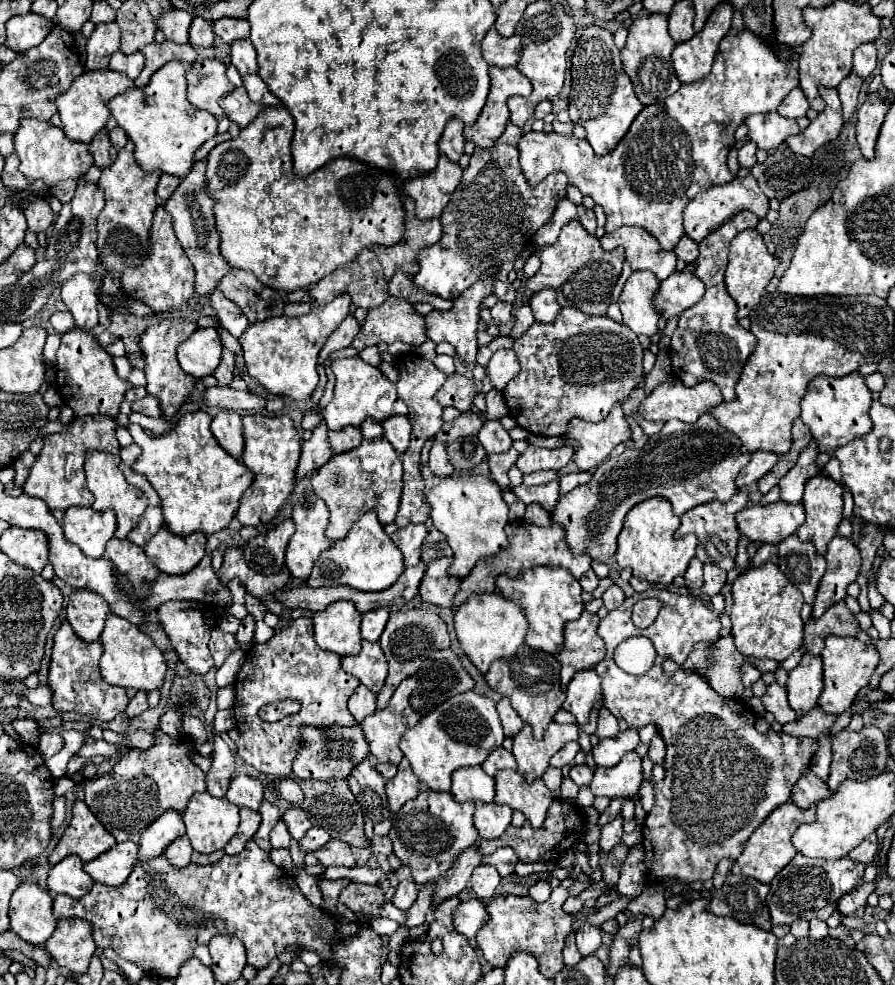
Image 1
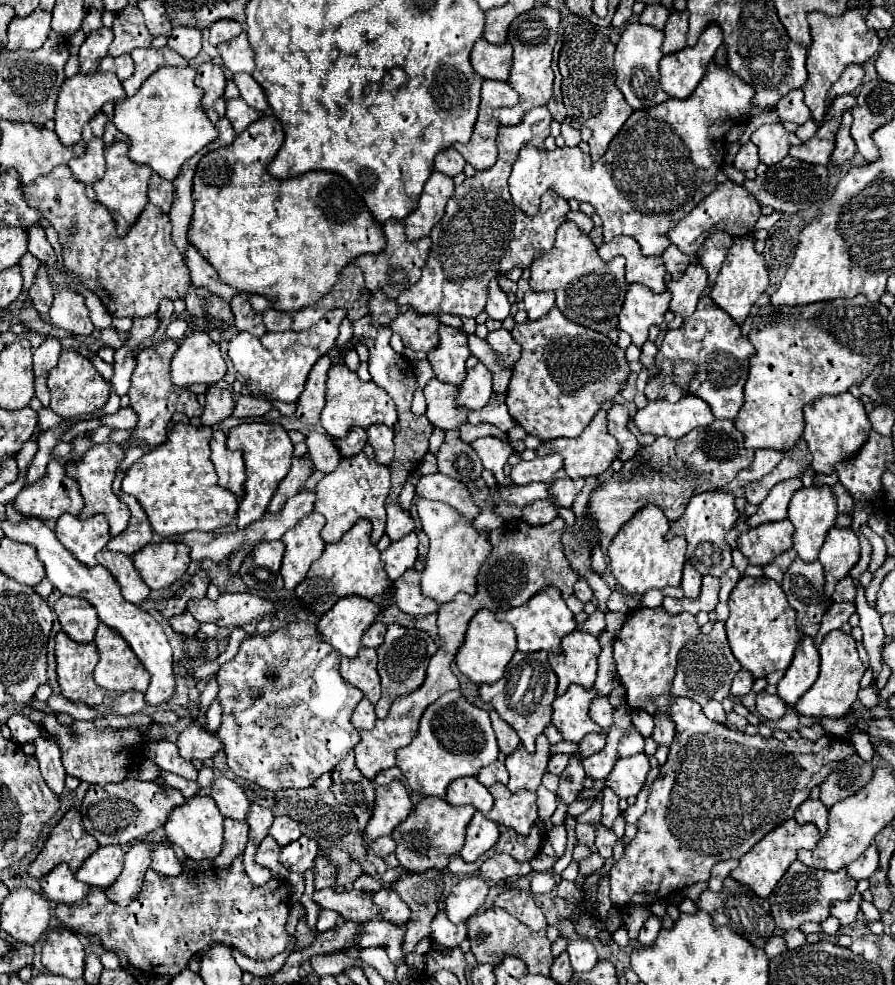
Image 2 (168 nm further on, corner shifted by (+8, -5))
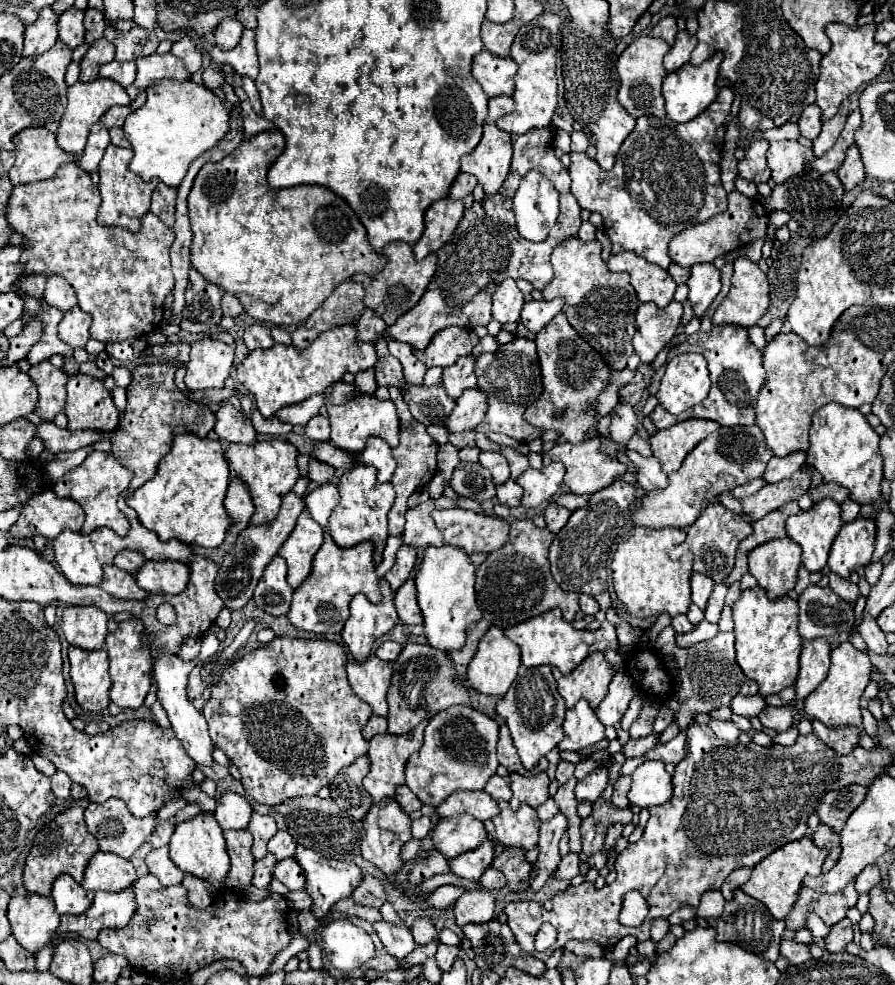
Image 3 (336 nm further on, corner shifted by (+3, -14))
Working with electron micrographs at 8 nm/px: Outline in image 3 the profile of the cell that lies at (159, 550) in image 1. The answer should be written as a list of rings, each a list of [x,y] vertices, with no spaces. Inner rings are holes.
[[[146,560],[144,566],[136,572],[136,582],[142,586],[142,590],[150,594],[178,594],[188,586],[190,580],[190,570],[182,562],[174,560]]]

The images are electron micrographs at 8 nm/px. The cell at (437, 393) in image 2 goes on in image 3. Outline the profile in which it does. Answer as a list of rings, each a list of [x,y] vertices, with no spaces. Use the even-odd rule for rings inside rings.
[[[406,384],[402,388],[402,394],[404,394],[406,404],[410,406],[412,416],[426,426],[428,426],[428,422],[444,426],[446,418],[450,416],[450,412],[456,406],[456,402],[446,394],[446,390],[442,386],[426,388],[426,386]]]

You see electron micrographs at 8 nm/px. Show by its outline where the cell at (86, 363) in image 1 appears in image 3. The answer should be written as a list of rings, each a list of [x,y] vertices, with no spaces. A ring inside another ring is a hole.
[[[78,372],[68,376],[66,388],[68,398],[64,414],[68,418],[68,430],[114,430],[118,426],[120,412],[102,380]]]

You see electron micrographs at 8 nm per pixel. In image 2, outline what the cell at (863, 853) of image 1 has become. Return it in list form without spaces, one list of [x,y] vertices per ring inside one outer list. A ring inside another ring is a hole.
[[[871,845],[859,859],[855,859],[855,861],[851,861],[851,863],[847,865],[847,873],[849,873],[849,877],[853,877],[855,881],[869,879],[871,873],[877,869],[877,861],[879,861],[877,847]]]

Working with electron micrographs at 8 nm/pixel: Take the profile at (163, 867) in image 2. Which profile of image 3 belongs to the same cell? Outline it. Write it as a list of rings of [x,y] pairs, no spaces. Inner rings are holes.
[[[162,846],[158,850],[152,850],[146,856],[146,866],[150,874],[154,874],[162,886],[176,886],[182,882],[184,872],[174,866],[174,862],[168,856],[168,846]]]

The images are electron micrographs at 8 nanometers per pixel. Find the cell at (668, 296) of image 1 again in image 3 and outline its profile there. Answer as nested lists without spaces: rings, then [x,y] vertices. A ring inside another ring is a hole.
[[[696,264],[690,268],[692,276],[688,280],[688,302],[692,304],[694,316],[702,318],[716,294],[720,292],[720,270],[714,264]]]

